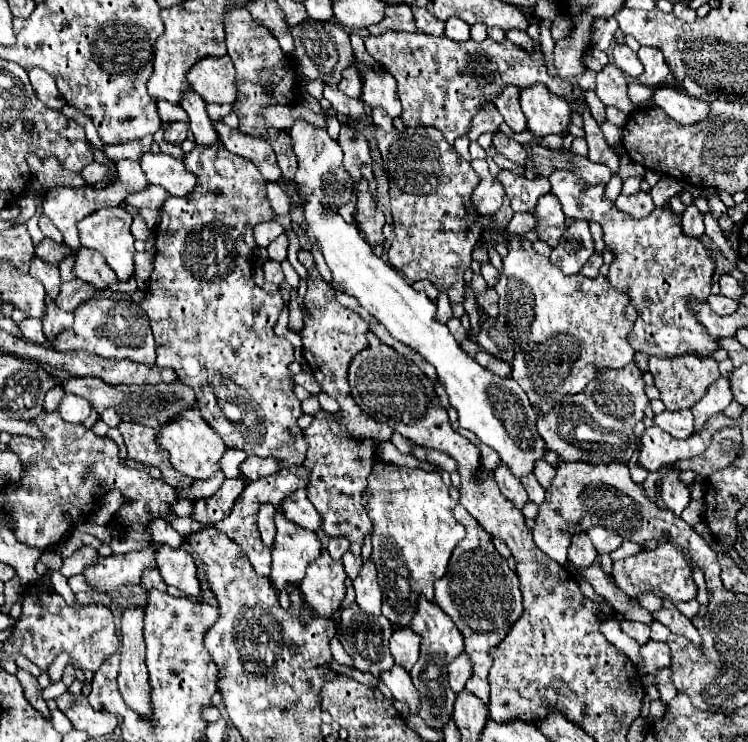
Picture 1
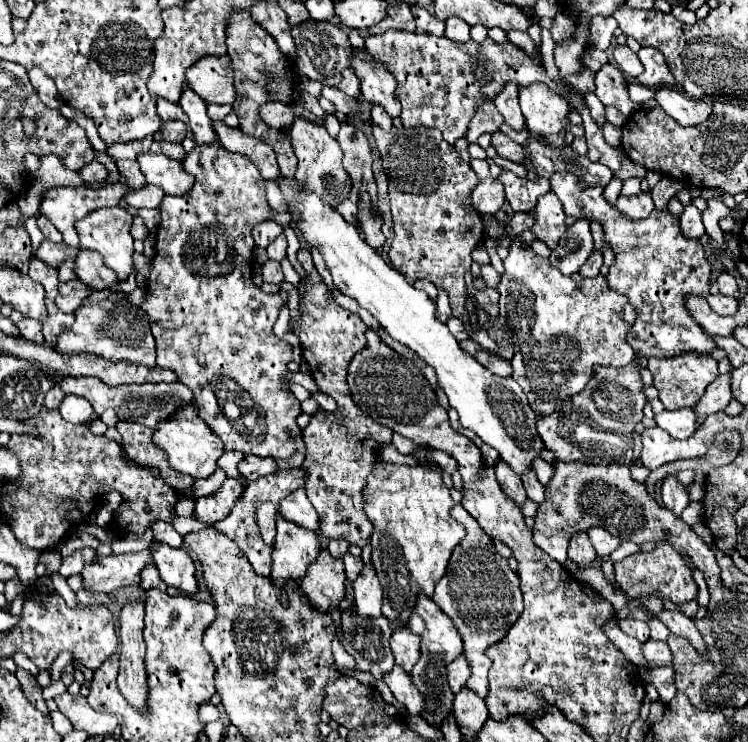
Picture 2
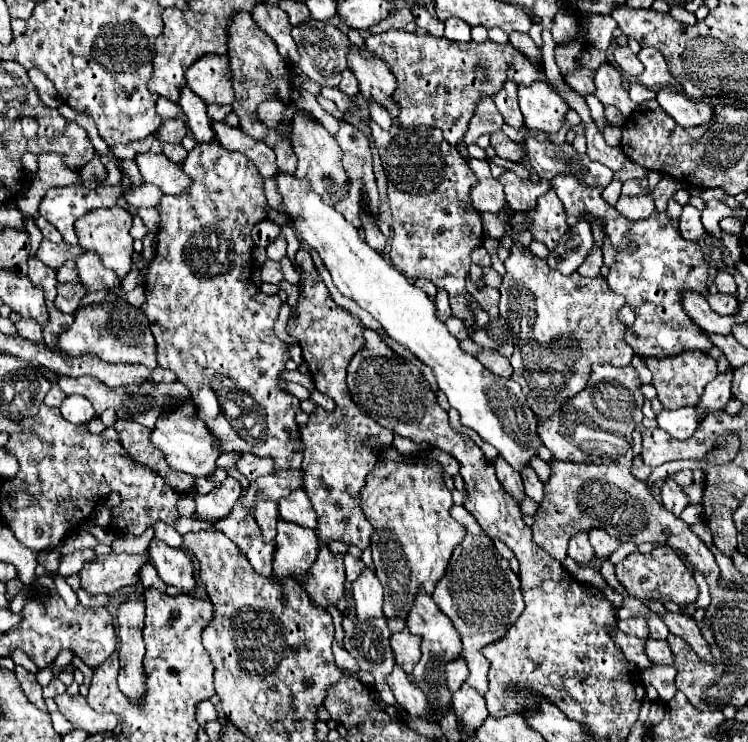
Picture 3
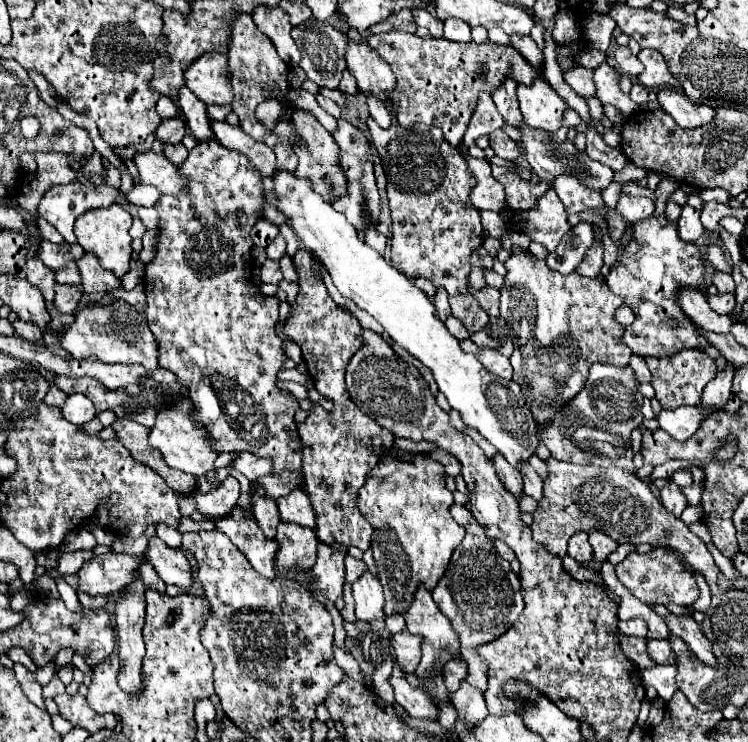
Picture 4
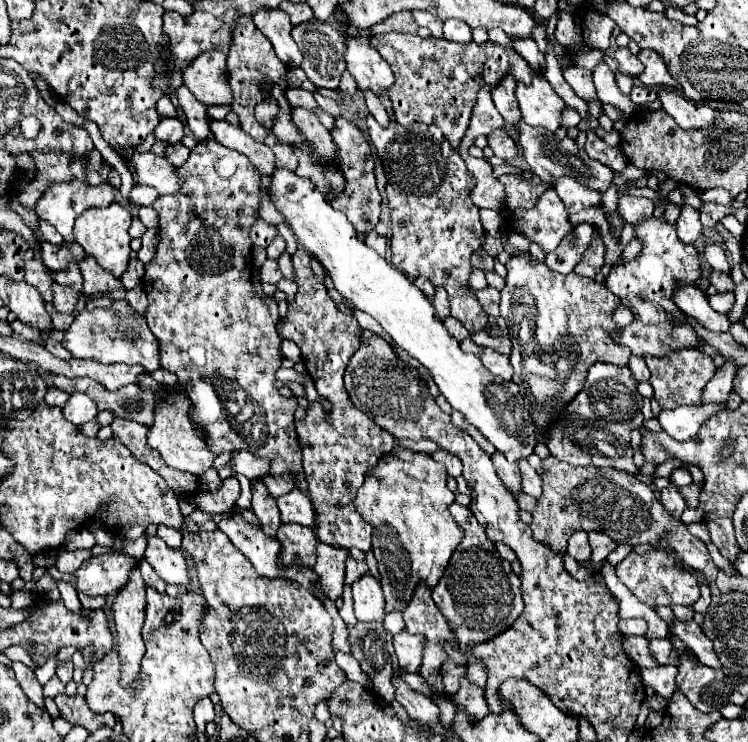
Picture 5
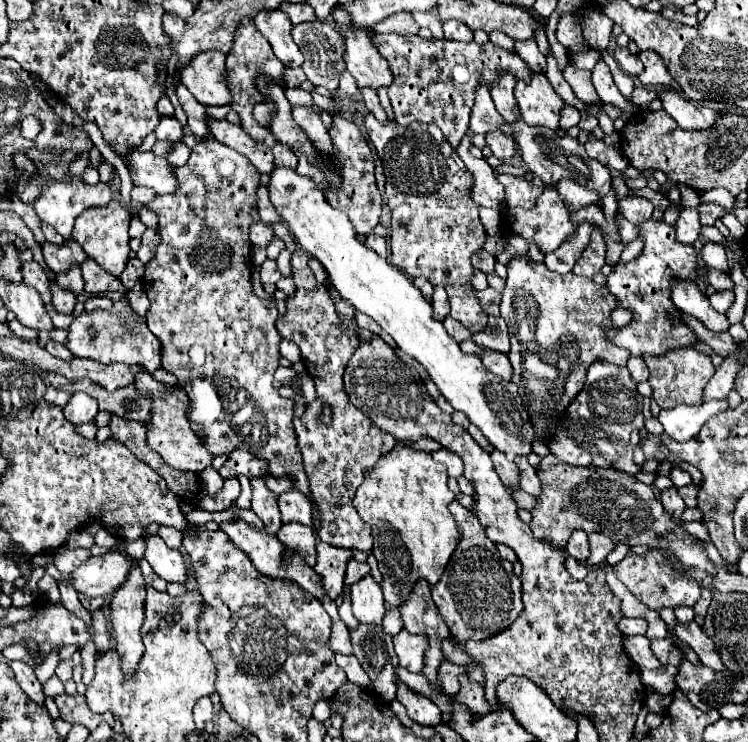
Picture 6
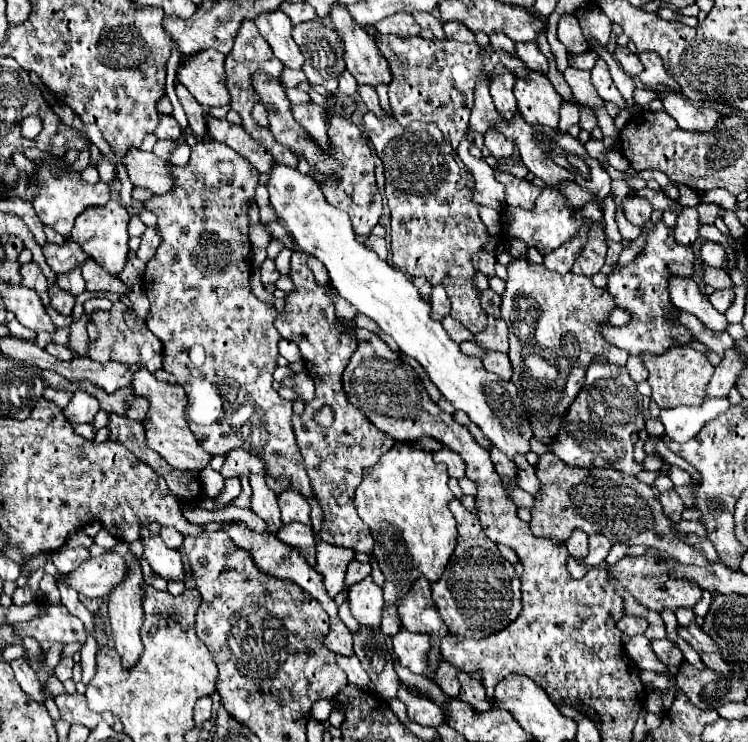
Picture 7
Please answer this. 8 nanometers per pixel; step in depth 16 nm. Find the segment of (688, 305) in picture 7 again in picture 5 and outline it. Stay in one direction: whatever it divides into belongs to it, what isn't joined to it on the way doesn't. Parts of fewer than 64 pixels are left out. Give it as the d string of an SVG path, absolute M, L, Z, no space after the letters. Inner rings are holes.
M688 284L678 286L674 292L674 300L686 316L692 316L694 320L698 320L698 324L708 328L710 332L728 332L732 326L728 316L718 314L710 308L706 294L696 286L688 286Z

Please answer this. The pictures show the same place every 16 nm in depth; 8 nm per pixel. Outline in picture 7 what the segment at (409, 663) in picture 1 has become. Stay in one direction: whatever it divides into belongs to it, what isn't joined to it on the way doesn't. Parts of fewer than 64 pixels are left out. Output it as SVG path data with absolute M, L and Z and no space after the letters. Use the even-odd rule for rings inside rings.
M402 628L394 638L394 652L404 668L408 668L414 674L424 674L426 670L426 652L430 650L428 636L412 634L406 628Z

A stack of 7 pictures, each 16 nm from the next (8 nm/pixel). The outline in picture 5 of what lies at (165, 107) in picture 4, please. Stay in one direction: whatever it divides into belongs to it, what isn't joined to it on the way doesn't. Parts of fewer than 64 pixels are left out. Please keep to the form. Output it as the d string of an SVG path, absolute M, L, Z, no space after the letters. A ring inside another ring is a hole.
M162 96L160 100L158 100L158 114L160 116L170 116L170 118L174 118L176 116L176 106L168 100L168 96Z

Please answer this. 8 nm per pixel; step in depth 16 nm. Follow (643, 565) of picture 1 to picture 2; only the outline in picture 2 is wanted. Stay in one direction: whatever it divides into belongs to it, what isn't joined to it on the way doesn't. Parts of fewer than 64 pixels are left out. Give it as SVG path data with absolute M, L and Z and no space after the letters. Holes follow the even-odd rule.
M668 542L658 544L650 552L638 552L638 554L632 554L632 556L616 562L614 578L616 578L618 586L632 598L640 598L642 594L654 594L662 600L672 600L674 604L678 604L678 602L696 600L696 594L698 594L698 586L692 578L692 568L690 568L688 560L684 558L682 552L678 552Z

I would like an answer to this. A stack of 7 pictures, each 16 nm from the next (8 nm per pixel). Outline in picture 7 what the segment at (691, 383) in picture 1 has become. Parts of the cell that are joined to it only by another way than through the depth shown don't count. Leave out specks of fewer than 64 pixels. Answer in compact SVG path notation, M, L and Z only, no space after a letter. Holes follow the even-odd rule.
M672 348L660 356L642 354L640 358L650 372L648 384L652 386L652 398L660 408L676 408L680 404L692 406L704 402L704 390L714 374L714 366L702 352L696 352L692 348Z

